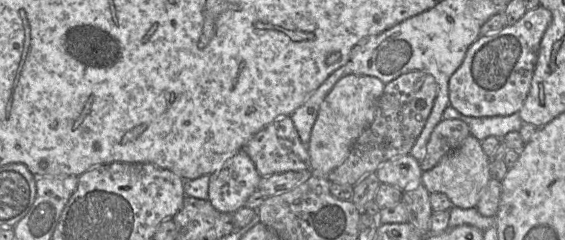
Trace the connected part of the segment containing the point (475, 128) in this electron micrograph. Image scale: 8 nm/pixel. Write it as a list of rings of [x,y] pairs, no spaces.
[[[451,105],[444,110],[443,119],[462,120],[468,125],[470,134],[479,141],[489,136],[503,138],[511,131],[519,132],[524,124],[519,112],[509,116],[468,117],[458,112]]]

